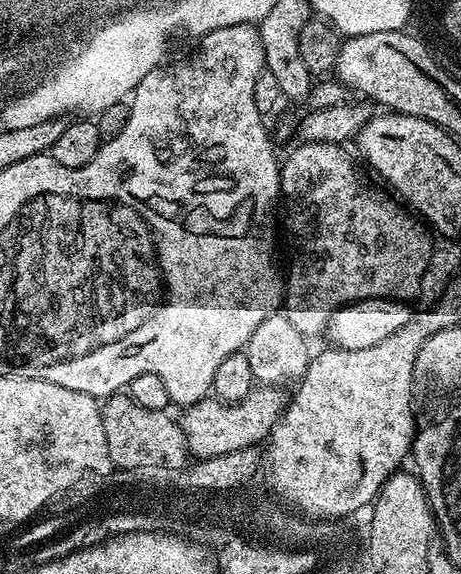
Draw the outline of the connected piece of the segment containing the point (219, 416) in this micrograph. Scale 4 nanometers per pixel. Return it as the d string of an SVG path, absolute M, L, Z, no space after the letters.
M258 385L255 386L252 393L248 393L248 397L244 401L239 403L221 403L219 399L207 397L199 403L185 408L180 415L180 426L186 438L187 452L191 456L198 455L194 457L199 460L208 460L220 458L222 455L232 454L234 451L242 451L246 448L257 448L263 441L269 440L271 429L278 424L279 417L286 409L287 400L285 398L278 399L278 393L280 391L277 386Z

